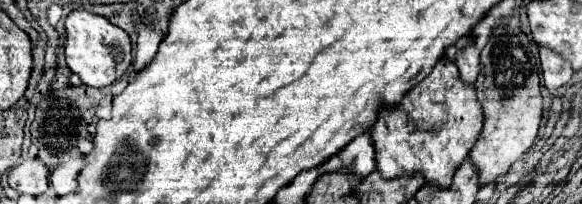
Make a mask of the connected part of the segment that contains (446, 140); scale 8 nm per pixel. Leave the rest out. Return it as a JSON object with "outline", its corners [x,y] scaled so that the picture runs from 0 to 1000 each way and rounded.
{"outline":[[[761,275],[744,353],[706,431],[679,539],[658,539],[637,627],[641,716],[648,735],[648,843],[658,873],[720,843],[730,892],[765,922],[823,686],[826,627],[830,549],[816,431],[792,402],[785,324]]]}

